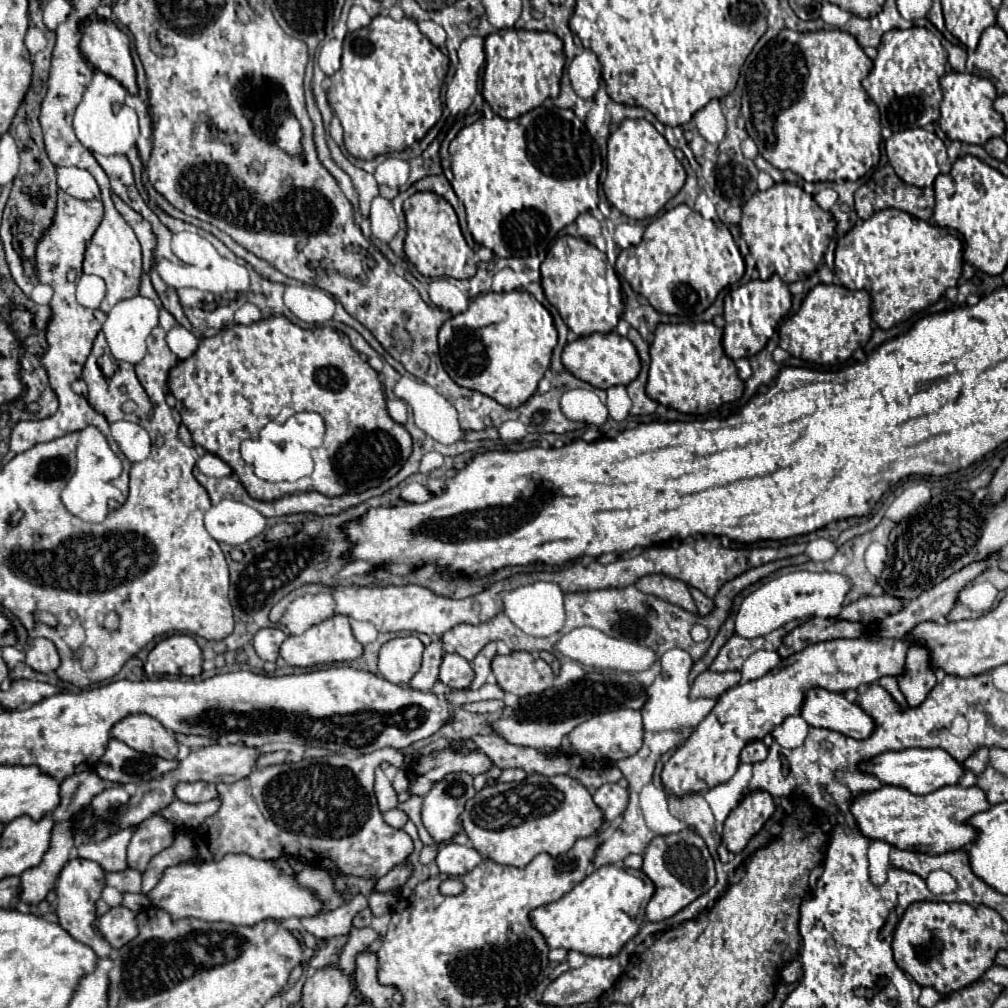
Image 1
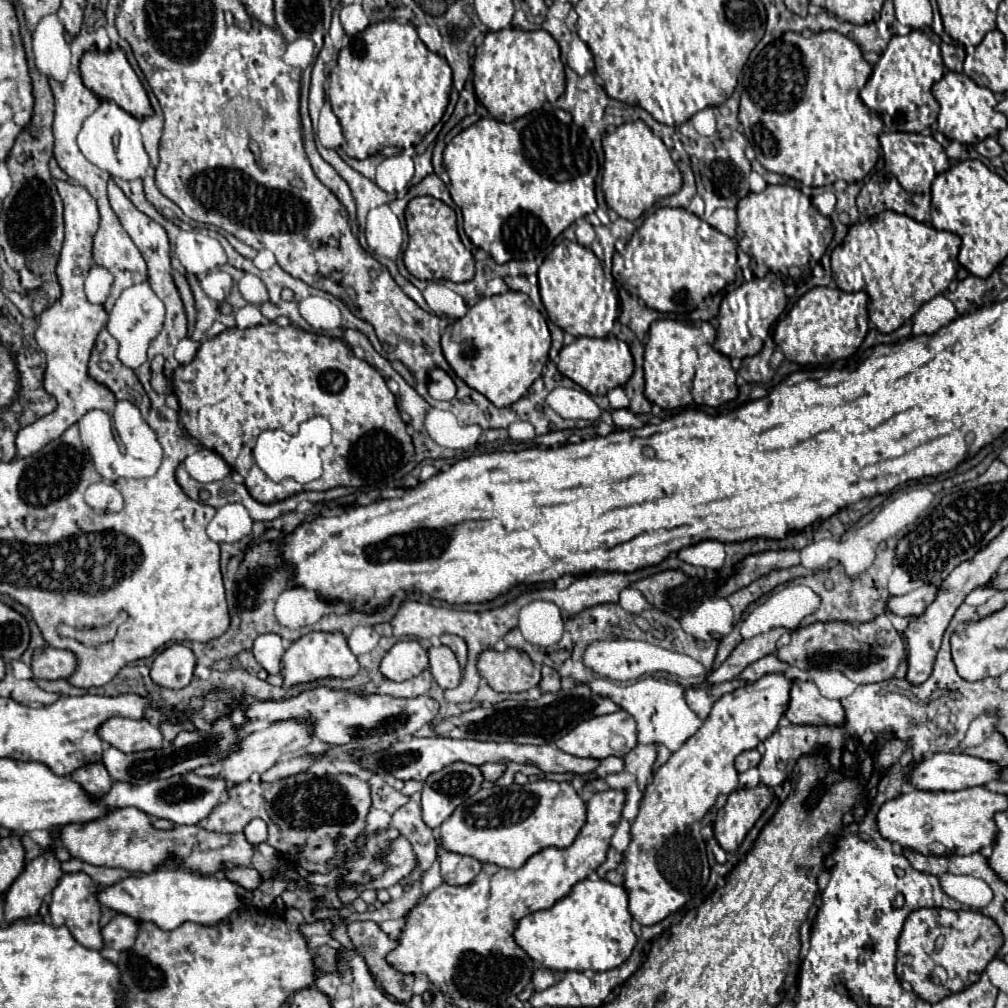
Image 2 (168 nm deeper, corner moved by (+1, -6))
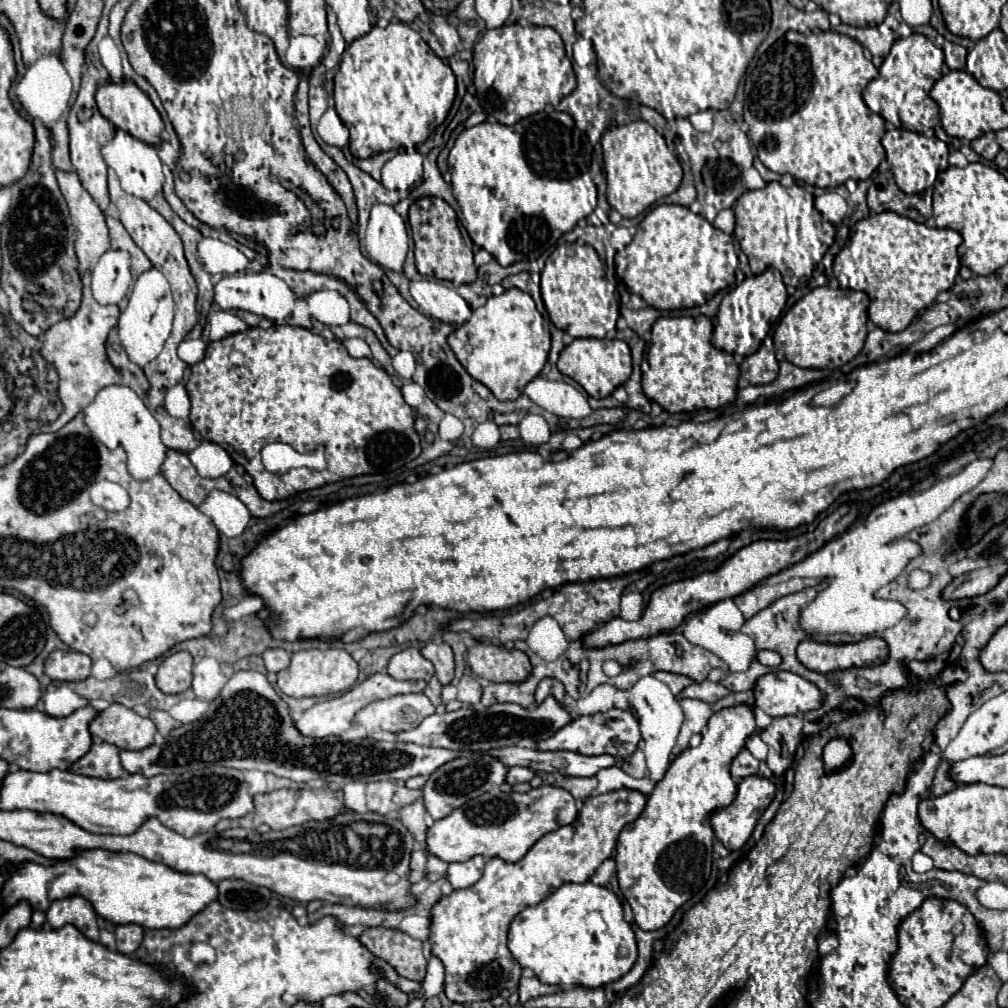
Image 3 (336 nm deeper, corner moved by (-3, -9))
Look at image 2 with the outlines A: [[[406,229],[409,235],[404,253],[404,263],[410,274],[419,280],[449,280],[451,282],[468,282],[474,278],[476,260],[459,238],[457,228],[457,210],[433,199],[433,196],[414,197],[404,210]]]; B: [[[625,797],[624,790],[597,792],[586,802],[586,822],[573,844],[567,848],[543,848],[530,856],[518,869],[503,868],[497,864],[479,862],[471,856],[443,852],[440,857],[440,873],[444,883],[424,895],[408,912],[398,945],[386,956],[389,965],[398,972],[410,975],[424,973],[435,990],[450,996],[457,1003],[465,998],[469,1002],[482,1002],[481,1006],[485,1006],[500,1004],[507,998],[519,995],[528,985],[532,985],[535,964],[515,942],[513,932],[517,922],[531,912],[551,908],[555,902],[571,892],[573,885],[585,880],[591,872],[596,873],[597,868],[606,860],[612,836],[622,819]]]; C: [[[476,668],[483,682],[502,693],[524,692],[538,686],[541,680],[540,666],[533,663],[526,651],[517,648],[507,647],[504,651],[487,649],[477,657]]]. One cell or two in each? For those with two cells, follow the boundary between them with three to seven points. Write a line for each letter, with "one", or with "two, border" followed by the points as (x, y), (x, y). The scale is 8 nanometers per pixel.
A: one
B: two, border (483, 863), (478, 874), (469, 883), (458, 885), (444, 883)
C: one

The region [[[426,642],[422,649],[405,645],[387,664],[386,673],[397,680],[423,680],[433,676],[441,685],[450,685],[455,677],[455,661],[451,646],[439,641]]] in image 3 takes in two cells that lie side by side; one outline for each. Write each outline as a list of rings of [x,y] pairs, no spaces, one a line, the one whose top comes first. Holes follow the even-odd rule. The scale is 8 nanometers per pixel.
[[[435,641],[426,642],[420,649],[423,657],[426,657],[434,665],[436,679],[441,685],[450,685],[455,677],[455,661],[451,646],[439,641],[439,645],[433,645]]]
[[[405,645],[387,664],[386,673],[397,680],[423,680],[435,676],[433,663],[423,657],[420,649]]]

